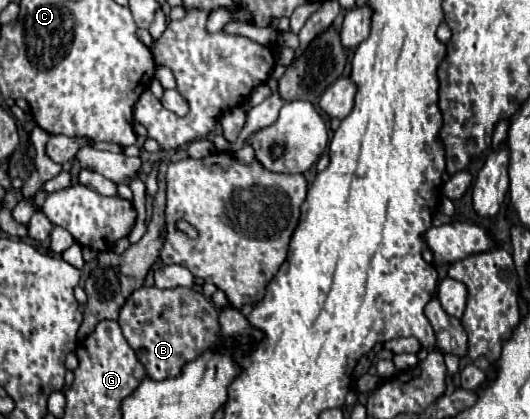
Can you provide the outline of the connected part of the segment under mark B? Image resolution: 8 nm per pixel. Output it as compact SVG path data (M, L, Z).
M138 288L120 310L118 324L126 342L144 364L146 376L152 380L180 376L188 360L196 360L196 356L202 356L208 348L216 348L220 332L218 310L194 288Z

